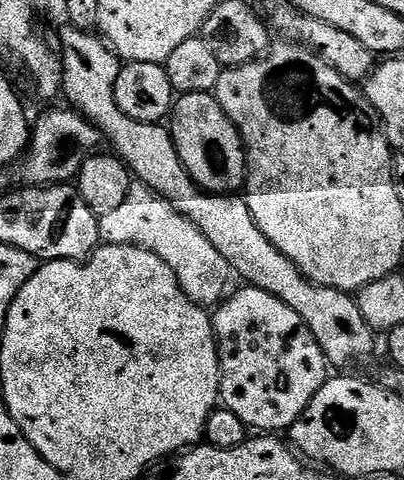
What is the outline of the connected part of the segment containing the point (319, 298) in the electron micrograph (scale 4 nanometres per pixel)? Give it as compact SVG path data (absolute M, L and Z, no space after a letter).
M71 26L65 29L60 36L60 44L64 47L63 99L68 99L67 103L86 117L107 143L108 140L112 143L111 151L127 164L133 177L168 200L170 206L182 214L182 218L190 218L190 222L194 222L194 226L206 234L214 250L226 258L229 269L244 279L241 281L245 285L266 290L266 294L274 294L274 298L286 302L286 306L290 306L290 310L294 310L294 314L298 314L298 318L310 326L318 346L333 369L344 370L347 364L366 359L377 337L366 318L362 318L362 310L358 310L356 305L356 296L342 290L323 288L313 280L307 280L298 266L294 266L294 262L290 262L290 258L286 258L286 254L282 254L282 250L278 250L278 246L274 246L274 242L270 242L270 238L258 230L258 222L254 222L247 202L239 195L217 196L215 192L199 188L178 158L171 131L163 123L147 124L122 114L114 98L114 82L118 82L121 58L99 35Z

